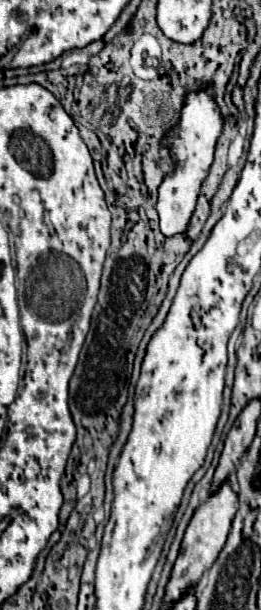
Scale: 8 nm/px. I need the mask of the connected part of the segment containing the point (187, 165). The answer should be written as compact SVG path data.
M211 84L207 90L199 94L187 94L185 106L181 110L181 122L177 128L167 132L163 144L171 150L173 160L175 160L175 172L163 180L159 186L159 202L157 202L157 212L161 218L161 232L165 236L173 236L177 232L185 232L189 218L195 210L195 202L199 196L199 188L203 178L207 176L207 170L213 162L213 152L217 138L221 136L223 128L223 118L219 114L217 104L213 102L213 88Z

